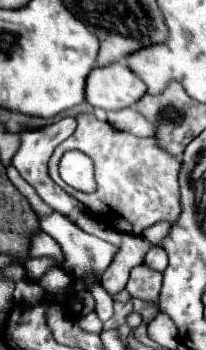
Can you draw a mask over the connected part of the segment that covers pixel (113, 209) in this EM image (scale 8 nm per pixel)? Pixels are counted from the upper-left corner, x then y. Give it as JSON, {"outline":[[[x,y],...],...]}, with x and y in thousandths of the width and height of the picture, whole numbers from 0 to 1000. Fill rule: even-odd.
{"outline":[[[383,326],[374,331],[374,371],[316,406],[267,423],[233,466],[238,497],[252,514],[325,554],[364,560],[403,577],[490,634],[617,663],[617,669],[684,669],[694,651],[772,629],[811,629],[820,640],[869,617],[869,526],[859,491],[879,480],[879,457],[820,446],[791,423],[752,411],[743,394],[646,389],[626,377],[578,377],[539,366],[529,349],[481,349],[451,326]],[[325,429],[393,429],[451,457],[461,474],[461,520],[471,543],[432,554],[383,549],[296,511],[282,471],[296,446]]]}

